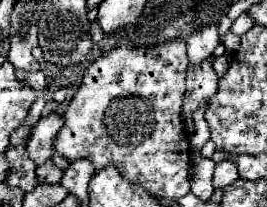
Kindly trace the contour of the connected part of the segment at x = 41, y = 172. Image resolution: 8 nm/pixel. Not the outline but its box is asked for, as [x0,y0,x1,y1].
[36,160,62,184]

